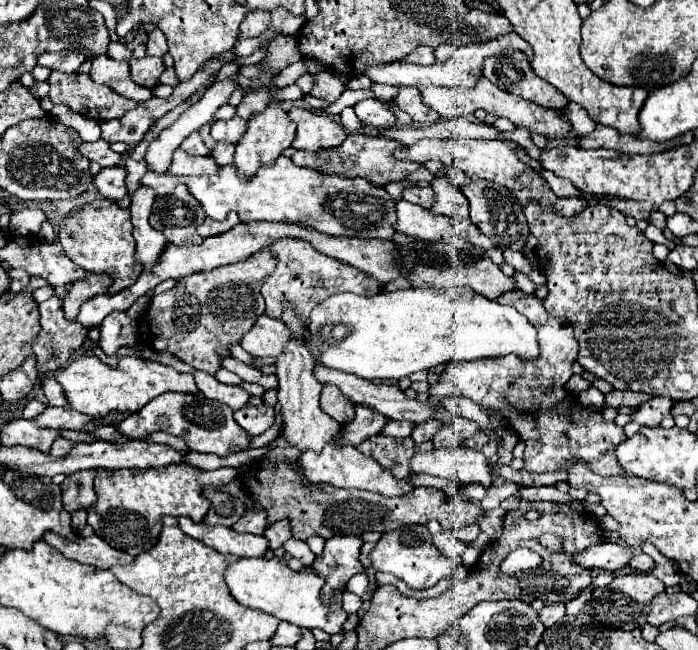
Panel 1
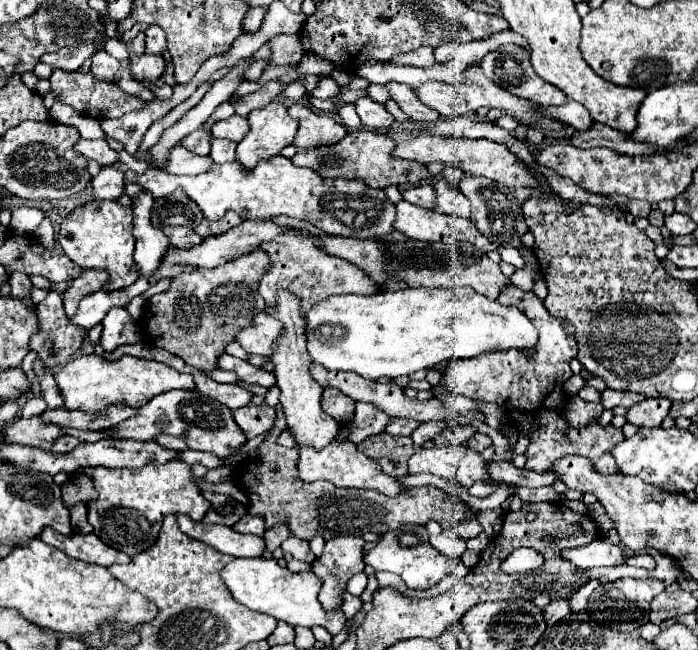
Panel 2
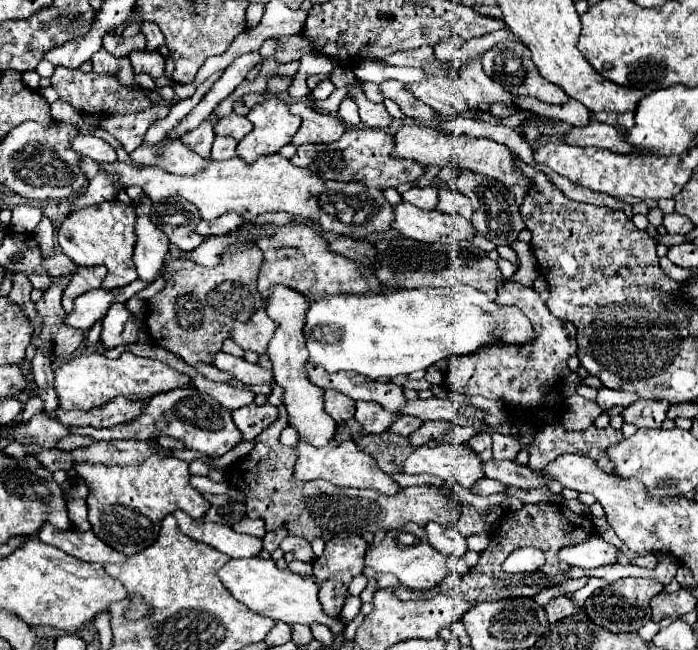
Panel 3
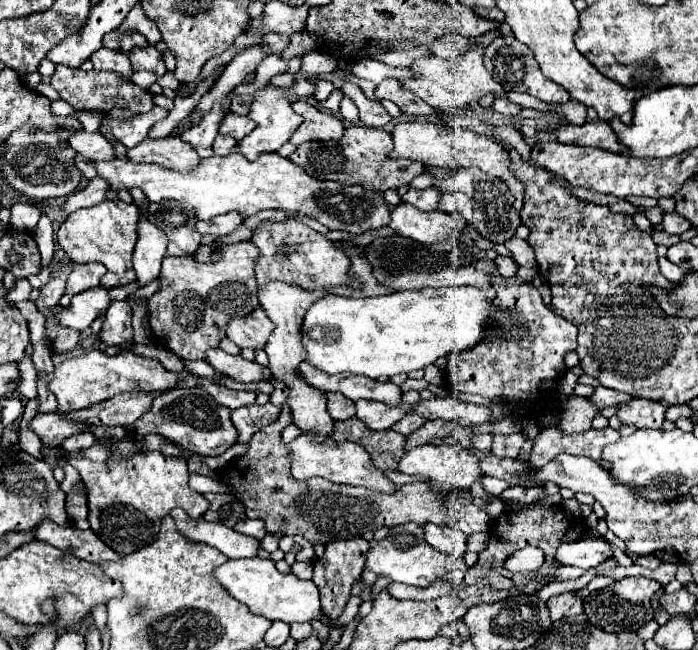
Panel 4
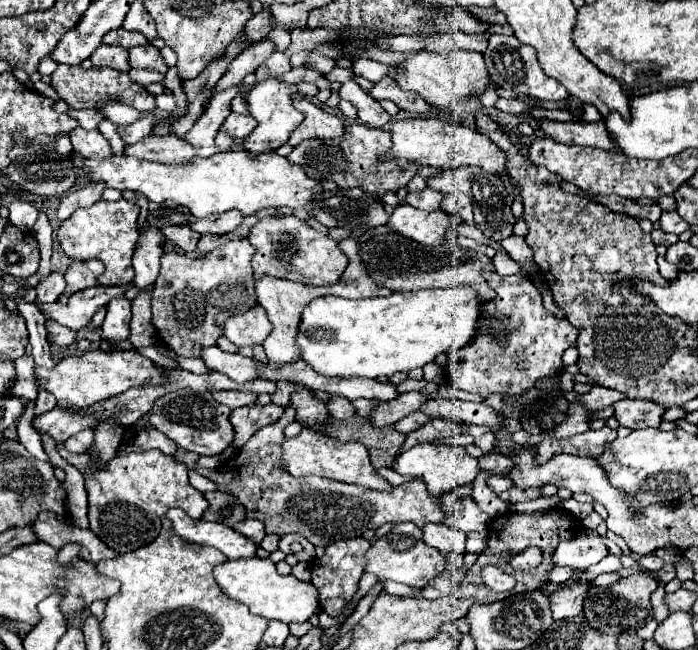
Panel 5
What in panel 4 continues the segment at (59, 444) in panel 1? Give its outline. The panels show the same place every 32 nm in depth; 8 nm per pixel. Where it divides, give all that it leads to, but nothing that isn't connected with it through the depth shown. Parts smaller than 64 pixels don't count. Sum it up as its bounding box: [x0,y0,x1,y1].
[60,432,96,452]

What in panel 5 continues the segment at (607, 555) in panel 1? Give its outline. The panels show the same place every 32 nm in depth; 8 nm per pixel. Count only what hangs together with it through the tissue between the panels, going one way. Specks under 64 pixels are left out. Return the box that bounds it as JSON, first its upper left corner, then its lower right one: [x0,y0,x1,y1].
[550,530,608,568]

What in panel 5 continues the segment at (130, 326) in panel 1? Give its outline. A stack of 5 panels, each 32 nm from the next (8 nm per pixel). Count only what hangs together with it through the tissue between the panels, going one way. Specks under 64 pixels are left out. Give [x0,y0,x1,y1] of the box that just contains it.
[102,298,132,342]

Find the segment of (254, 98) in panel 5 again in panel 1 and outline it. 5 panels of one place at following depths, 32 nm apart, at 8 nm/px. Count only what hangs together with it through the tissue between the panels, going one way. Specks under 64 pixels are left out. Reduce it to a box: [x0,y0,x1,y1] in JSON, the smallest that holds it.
[234,102,296,176]

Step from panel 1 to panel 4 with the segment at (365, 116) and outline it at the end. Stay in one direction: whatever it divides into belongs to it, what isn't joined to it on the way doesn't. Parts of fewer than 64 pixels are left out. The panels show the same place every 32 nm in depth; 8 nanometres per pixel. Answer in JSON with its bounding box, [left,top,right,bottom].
[342,82,392,128]

